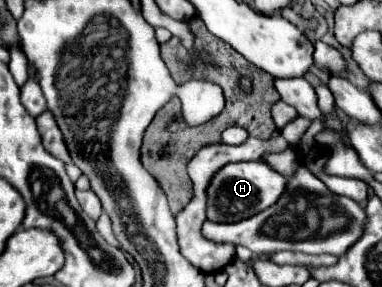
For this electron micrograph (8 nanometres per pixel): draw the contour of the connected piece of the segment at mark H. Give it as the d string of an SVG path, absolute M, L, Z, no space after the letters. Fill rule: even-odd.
M243 161L225 165L209 185L207 217L209 221L221 221L221 223L235 223L249 219L265 211L273 203L277 203L285 187L287 187L287 177L283 177L263 161Z

